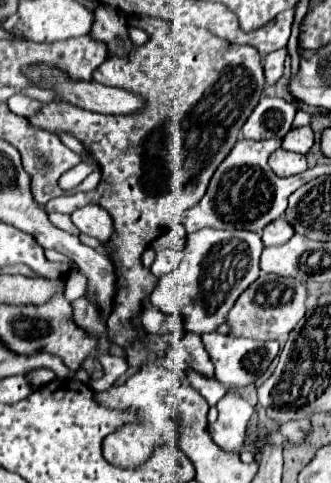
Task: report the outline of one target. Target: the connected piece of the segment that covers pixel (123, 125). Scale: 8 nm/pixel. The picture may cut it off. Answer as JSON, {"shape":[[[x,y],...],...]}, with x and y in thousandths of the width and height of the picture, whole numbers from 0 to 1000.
{"shape":[[[453,37],[447,41],[447,75],[453,83],[429,95],[411,99],[411,108],[399,108],[399,116],[387,116],[387,124],[363,124],[356,116],[332,116],[314,124],[314,133],[302,133],[290,145],[284,145],[284,166],[290,170],[308,170],[320,178],[350,178],[350,182],[369,182],[369,186],[387,186],[387,190],[411,190],[423,199],[435,199],[435,232],[411,232],[411,240],[314,240],[314,236],[290,236],[290,232],[266,232],[266,228],[248,228],[236,219],[218,219],[218,215],[199,215],[199,211],[139,211],[97,244],[85,244],[85,253],[121,269],[145,269],[157,277],[175,277],[175,273],[205,273],[218,277],[224,286],[236,286],[248,294],[248,302],[272,315],[272,323],[308,344],[308,373],[296,381],[296,389],[284,398],[236,398],[227,402],[193,402],[175,406],[169,414],[151,414],[133,431],[139,439],[187,439],[187,443],[218,443],[230,431],[248,431],[260,422],[296,422],[308,431],[326,435],[326,443],[338,447],[344,455],[344,489],[332,493],[332,509],[344,513],[344,542],[350,542],[350,555],[356,555],[356,609],[350,609],[350,621],[344,621],[344,642],[338,650],[326,654],[326,700],[332,708],[356,712],[356,716],[381,716],[405,704],[423,700],[423,683],[399,671],[399,658],[423,650],[429,642],[429,621],[441,613],[453,613],[465,588],[471,588],[471,571],[429,551],[423,542],[423,526],[489,484],[502,480],[526,460],[538,460],[538,451],[550,447],[556,435],[592,427],[622,389],[628,389],[628,377],[640,369],[640,360],[653,356],[653,348],[665,344],[665,335],[677,331],[677,323],[689,323],[689,315],[707,306],[713,290],[719,290],[719,273],[725,265],[737,261],[737,248],[749,248],[749,240],[761,236],[761,224],[773,224],[785,199],[792,199],[792,186],[798,186],[798,149],[792,149],[792,133],[785,133],[785,112],[773,99],[761,95],[725,95],[725,91],[689,91],[683,83],[665,83],[659,75],[634,70],[628,62],[610,62],[610,58],[586,58],[586,54],[520,54],[514,46],[495,46],[495,41],[471,41],[471,37]]]}

